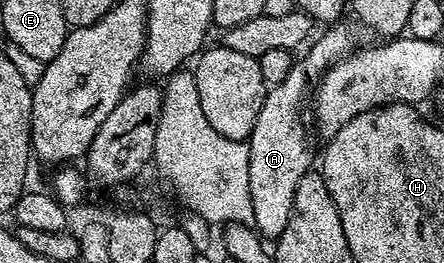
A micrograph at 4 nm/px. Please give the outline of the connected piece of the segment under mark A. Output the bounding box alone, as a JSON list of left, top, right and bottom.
[248,23,352,241]

